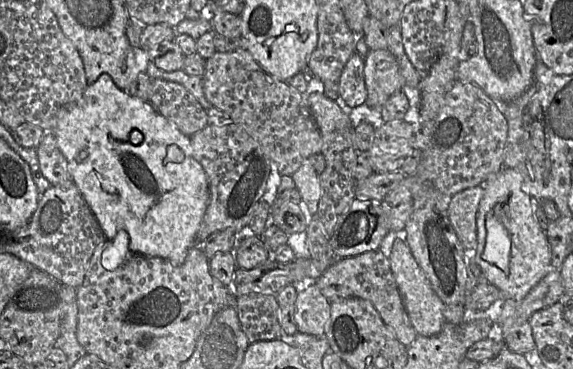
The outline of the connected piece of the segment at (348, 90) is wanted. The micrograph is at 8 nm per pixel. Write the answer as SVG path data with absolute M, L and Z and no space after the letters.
M354 53L345 64L338 82L338 92L347 107L364 104L367 90L364 80L364 58Z

